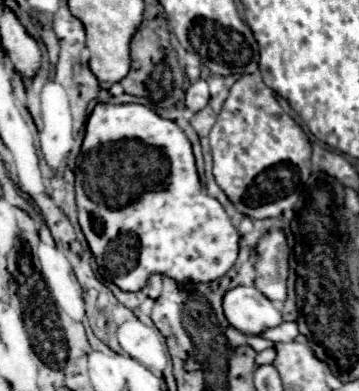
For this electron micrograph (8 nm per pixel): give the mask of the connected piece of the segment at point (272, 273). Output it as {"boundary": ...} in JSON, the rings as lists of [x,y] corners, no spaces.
{"boundary":[[[280,230],[260,238],[256,258],[256,280],[254,286],[272,302],[282,304],[286,300],[286,278],[288,278],[288,246]]]}

